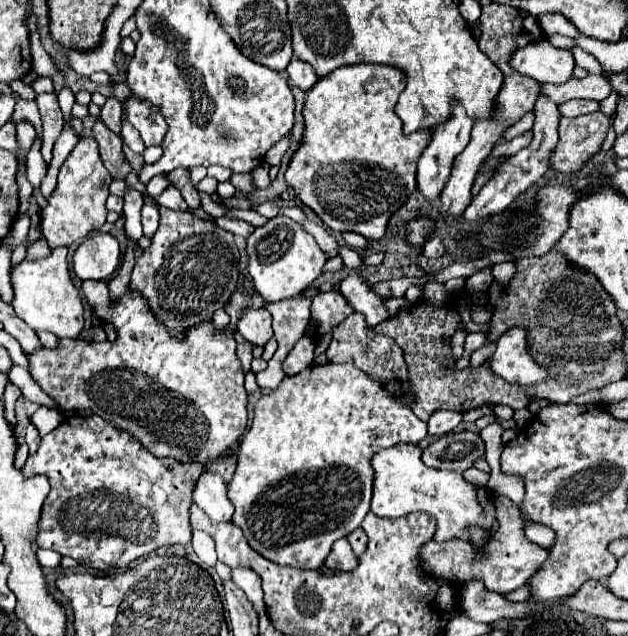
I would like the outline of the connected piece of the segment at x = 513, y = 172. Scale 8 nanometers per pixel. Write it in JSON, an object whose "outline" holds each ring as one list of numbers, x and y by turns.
{"outline":[[545,98,537,100,537,104,535,104,535,124,533,124,533,142,527,148,523,148,521,152,517,152,515,156,511,156,499,168,499,172,493,176,493,180,489,180,481,188,481,192,473,198,473,202,467,206,467,210,463,214,463,218,467,222,479,224,483,218,505,210,519,194,523,194,531,184,535,184,551,168,551,156,553,156,553,150,559,142,559,134,557,134,559,118,561,118,561,114,557,110,557,104,553,104]]}

